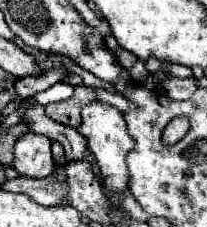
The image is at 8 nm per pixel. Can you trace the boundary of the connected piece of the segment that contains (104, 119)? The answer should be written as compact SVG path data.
M92 101L82 109L82 125L78 127L78 131L88 139L88 149L98 161L102 177L106 179L104 189L110 187L110 191L118 191L118 187L128 185L128 171L124 159L126 159L126 151L130 151L130 147L134 145L134 139L130 139L126 131L126 121L122 113L108 103Z

